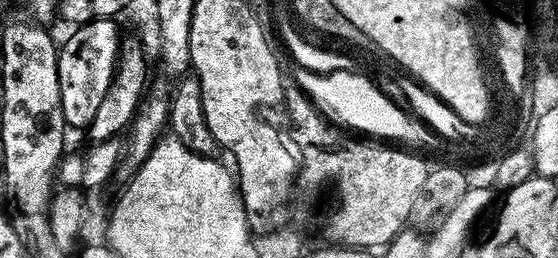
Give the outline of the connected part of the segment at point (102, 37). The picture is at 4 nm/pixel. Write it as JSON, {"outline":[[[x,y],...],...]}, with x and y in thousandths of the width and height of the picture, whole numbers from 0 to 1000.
{"outline":[[[201,70],[165,78],[142,97],[136,124],[116,171],[106,174],[108,360],[111,364],[111,442],[116,484],[149,500],[168,457],[168,426],[183,395],[208,279],[208,213],[215,190],[217,128],[208,128],[210,81]]]}

